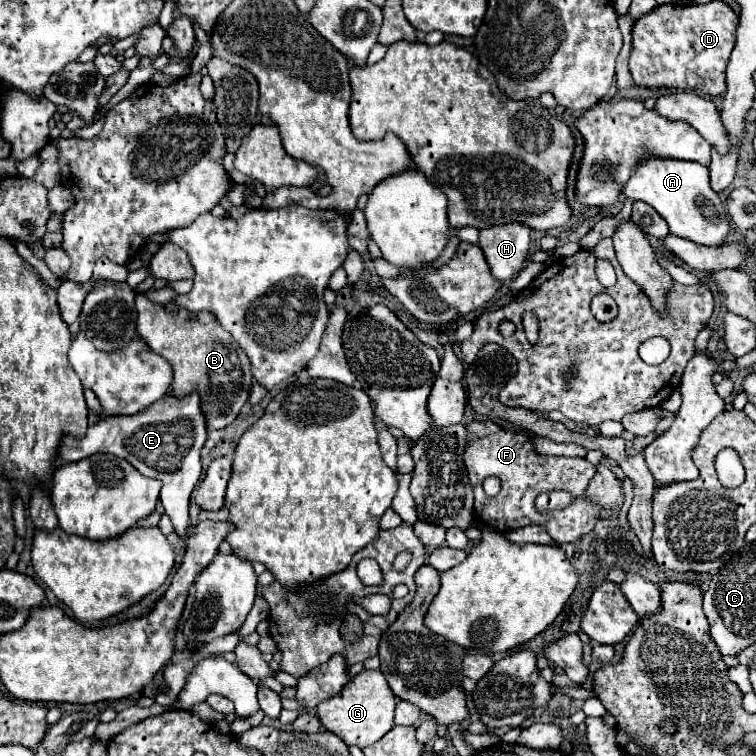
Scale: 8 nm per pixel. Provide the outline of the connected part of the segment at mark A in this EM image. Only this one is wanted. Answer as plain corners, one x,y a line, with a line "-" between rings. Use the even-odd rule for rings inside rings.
646,159
624,187
628,199
652,205
668,223
670,233
706,247
720,247
730,233
730,217
720,195
708,183
708,169
698,163
678,159

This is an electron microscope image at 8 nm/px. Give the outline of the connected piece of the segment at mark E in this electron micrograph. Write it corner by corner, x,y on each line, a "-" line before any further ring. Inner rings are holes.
190,393
190,397
182,399
174,395
164,395
154,405
138,411
136,415
102,417
94,425
88,425
88,433
82,439
74,435
64,435
56,451
56,461
72,463
86,459
94,453
110,453
126,459
142,475
162,481
160,501
164,505
164,513
172,519
174,531
178,535
186,535
190,519
188,499
200,479
200,449
206,443
206,435
206,417
202,417
198,393

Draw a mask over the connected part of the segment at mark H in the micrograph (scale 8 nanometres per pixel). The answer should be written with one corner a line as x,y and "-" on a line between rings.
508,223
482,229
478,245
486,255
492,275
500,281
508,281
518,275
528,261
530,227

